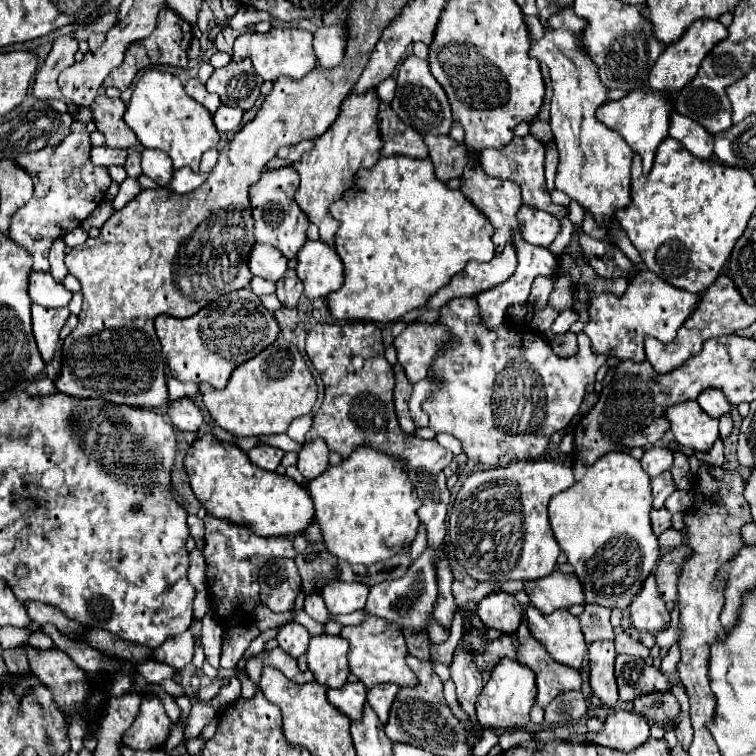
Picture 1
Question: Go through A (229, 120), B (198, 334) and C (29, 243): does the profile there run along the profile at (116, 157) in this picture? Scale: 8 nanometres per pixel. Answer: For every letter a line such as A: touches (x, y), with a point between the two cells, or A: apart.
A: apart
B: apart
C: touches (93, 163)

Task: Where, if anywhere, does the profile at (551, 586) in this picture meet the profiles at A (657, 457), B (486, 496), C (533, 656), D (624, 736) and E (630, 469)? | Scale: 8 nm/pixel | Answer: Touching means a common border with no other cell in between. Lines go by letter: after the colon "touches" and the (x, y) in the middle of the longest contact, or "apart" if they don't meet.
A: apart
B: touches (541, 576)
C: apart
D: apart
E: touches (581, 586)

